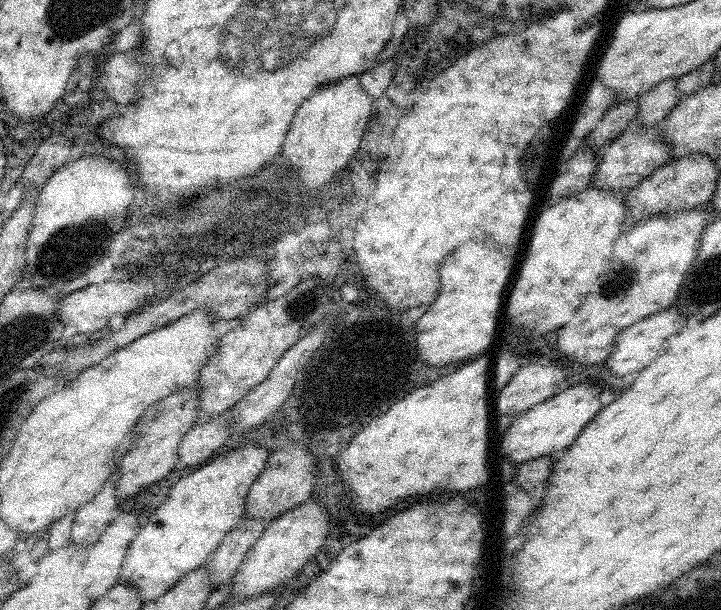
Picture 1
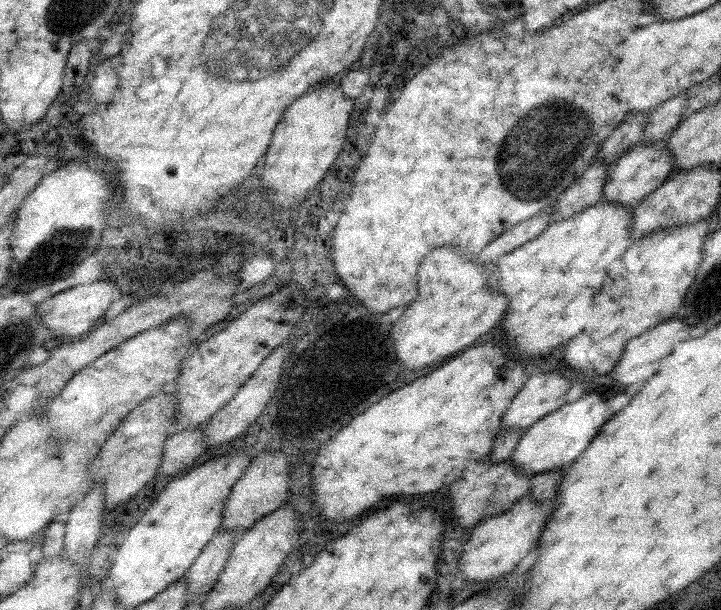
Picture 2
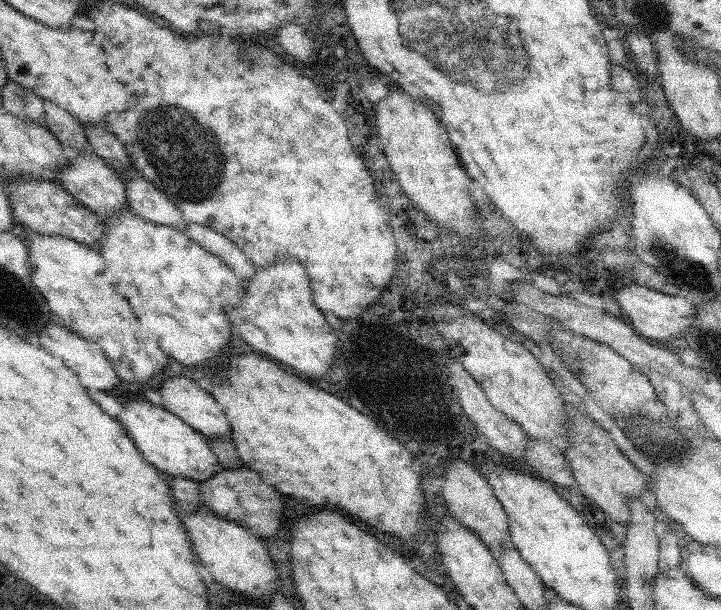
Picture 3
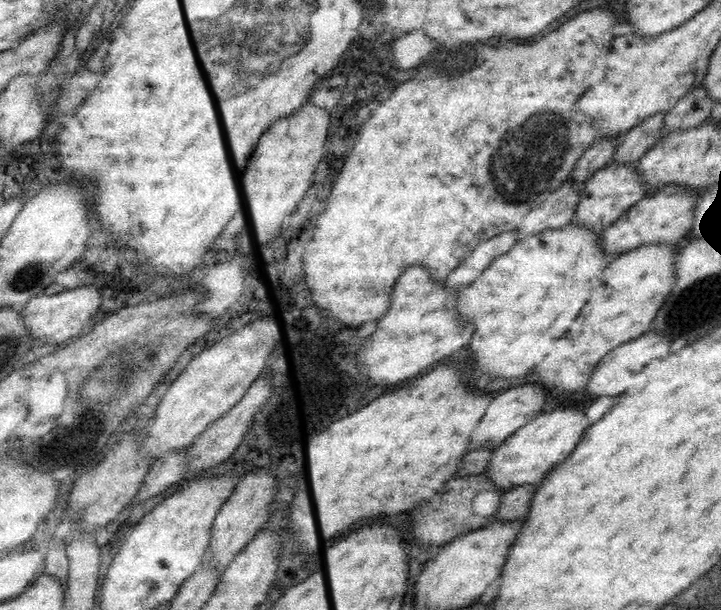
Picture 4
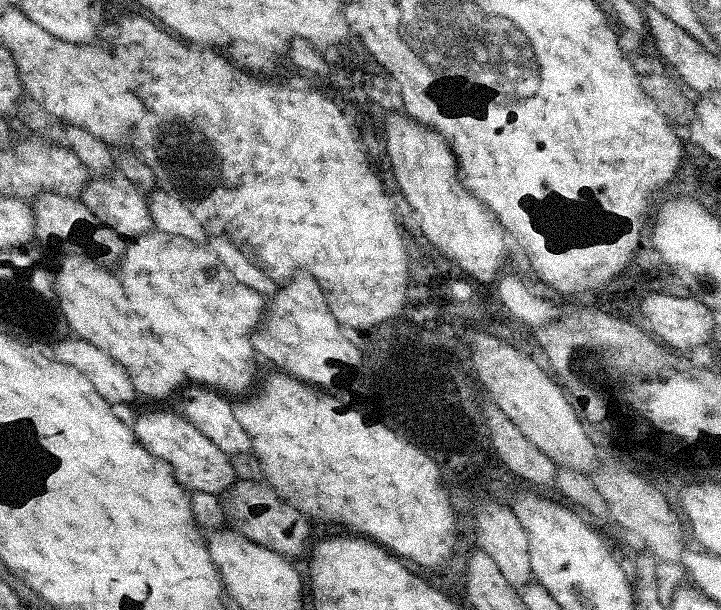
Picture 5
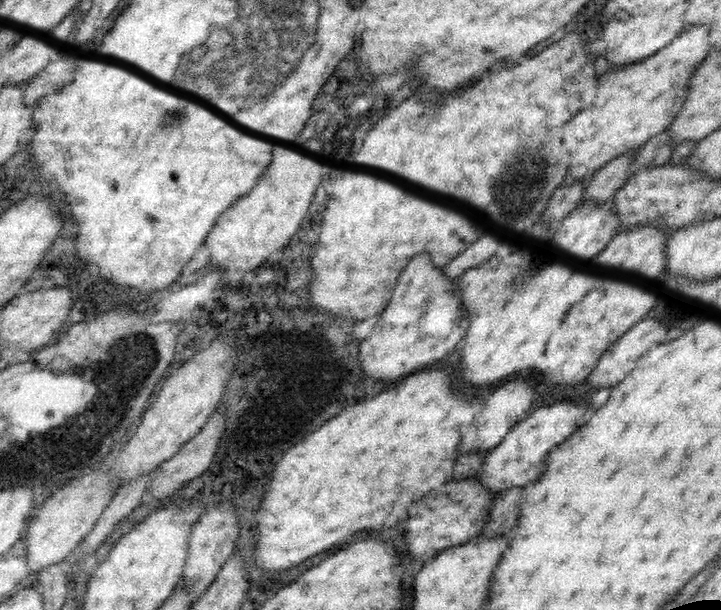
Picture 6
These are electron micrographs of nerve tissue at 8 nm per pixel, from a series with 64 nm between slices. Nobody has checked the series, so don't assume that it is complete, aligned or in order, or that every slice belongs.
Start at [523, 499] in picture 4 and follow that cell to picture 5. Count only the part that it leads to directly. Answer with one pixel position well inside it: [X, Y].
[208, 513]

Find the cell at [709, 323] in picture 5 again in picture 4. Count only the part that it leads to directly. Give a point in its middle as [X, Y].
[56, 318]

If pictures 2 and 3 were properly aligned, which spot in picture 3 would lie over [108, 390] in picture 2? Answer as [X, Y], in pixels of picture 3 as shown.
[612, 390]

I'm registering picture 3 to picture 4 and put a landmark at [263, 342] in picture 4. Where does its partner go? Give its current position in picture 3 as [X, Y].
[470, 345]

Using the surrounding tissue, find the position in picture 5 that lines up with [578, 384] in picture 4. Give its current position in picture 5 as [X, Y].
[136, 383]

